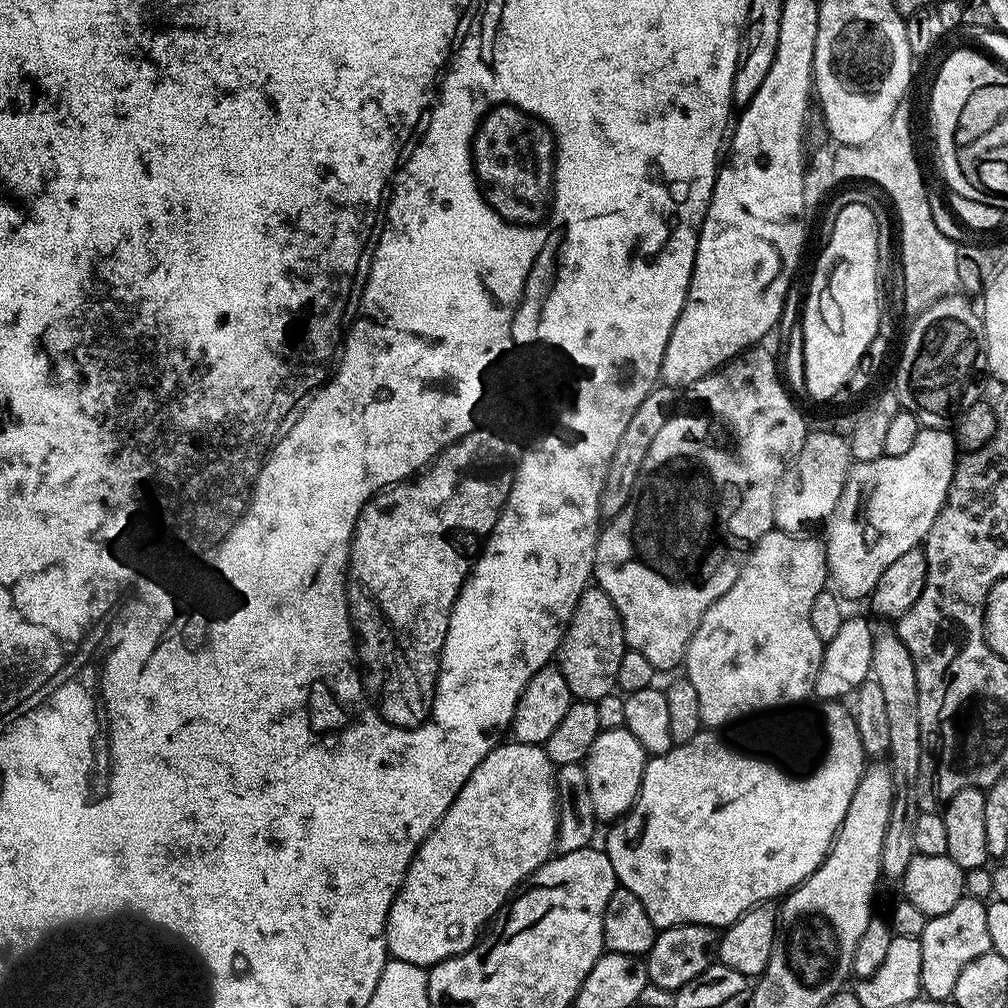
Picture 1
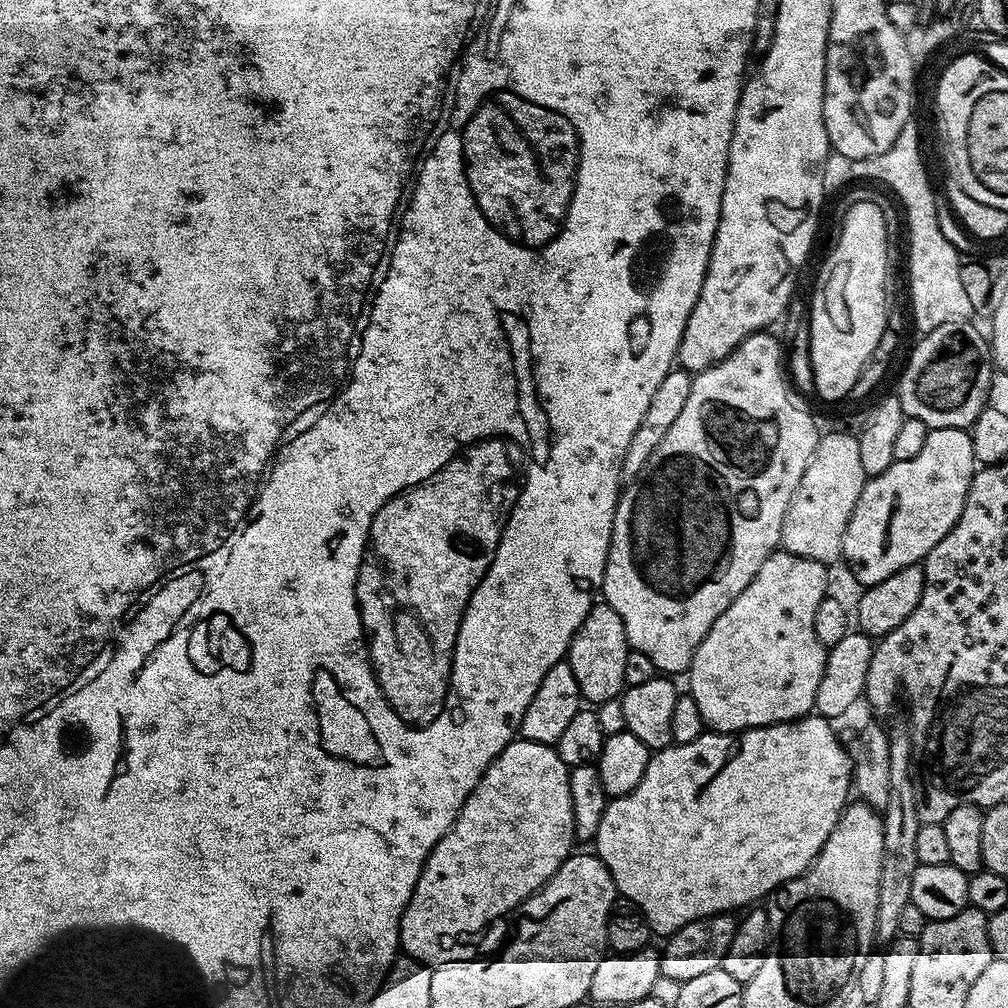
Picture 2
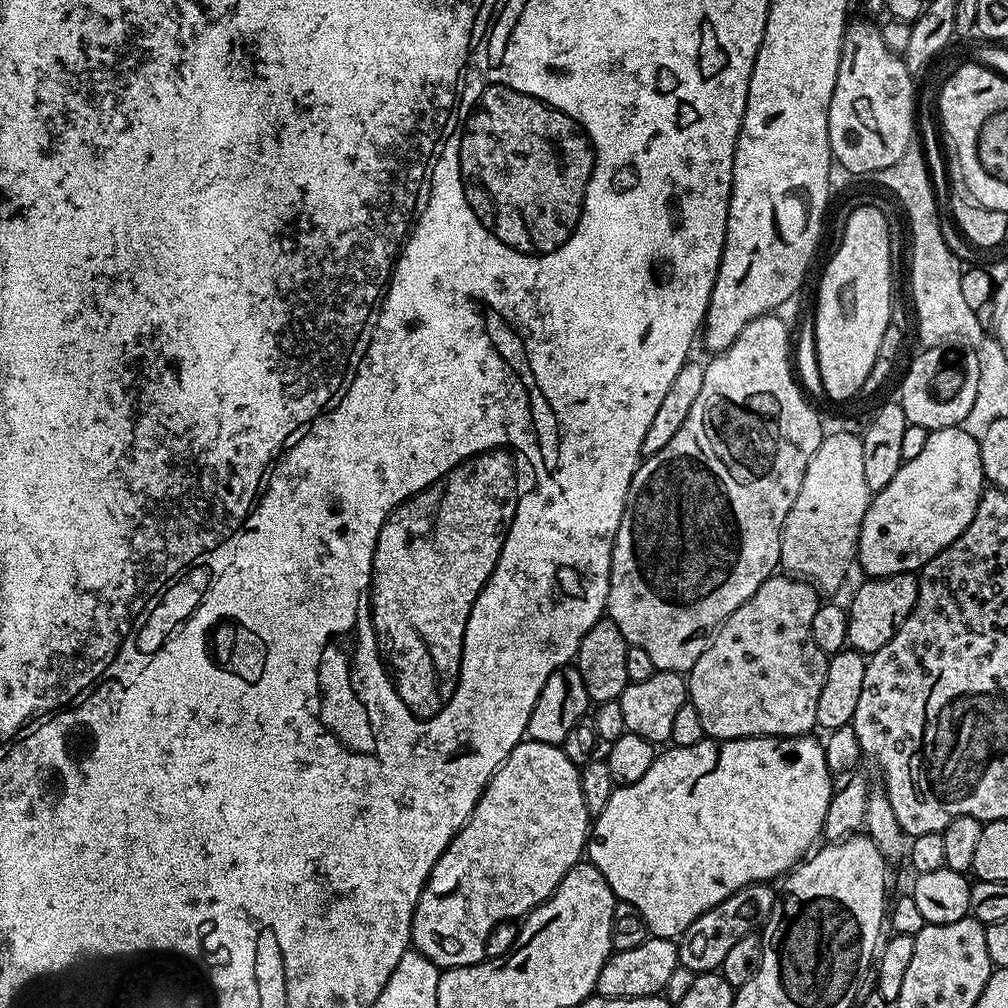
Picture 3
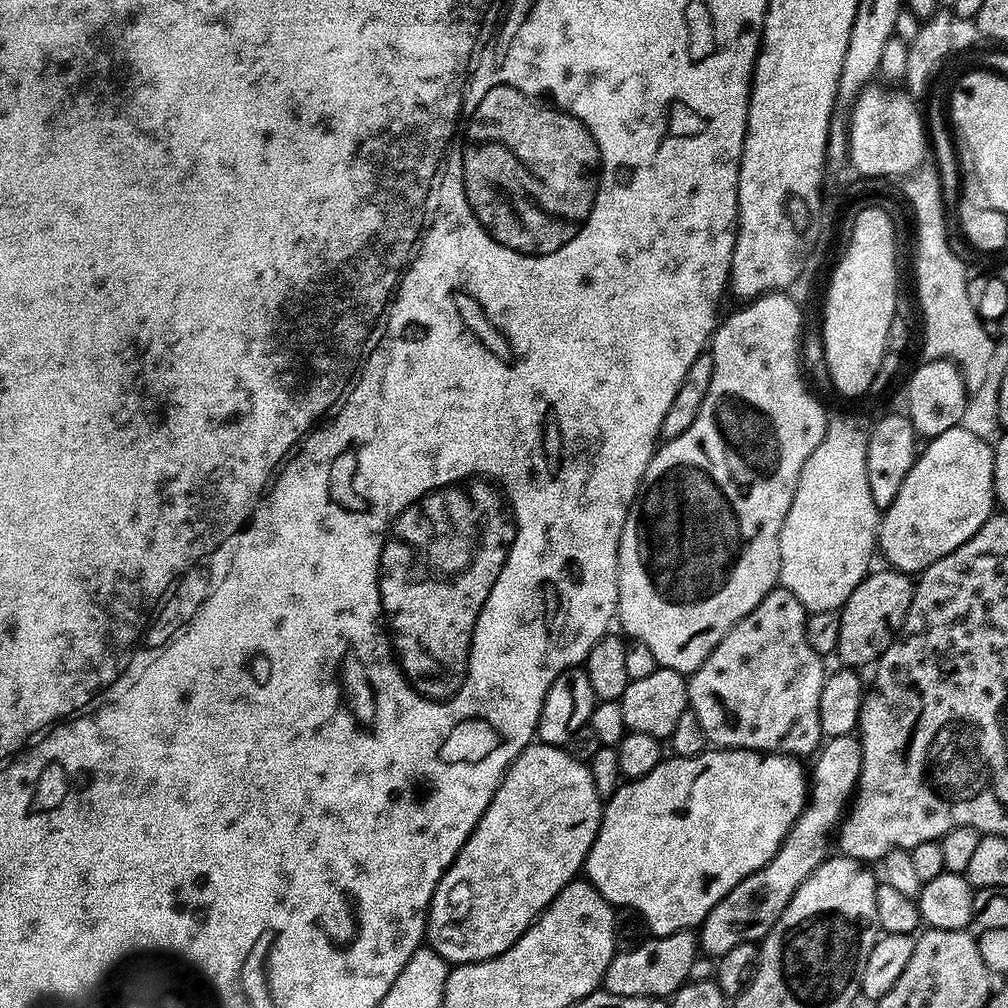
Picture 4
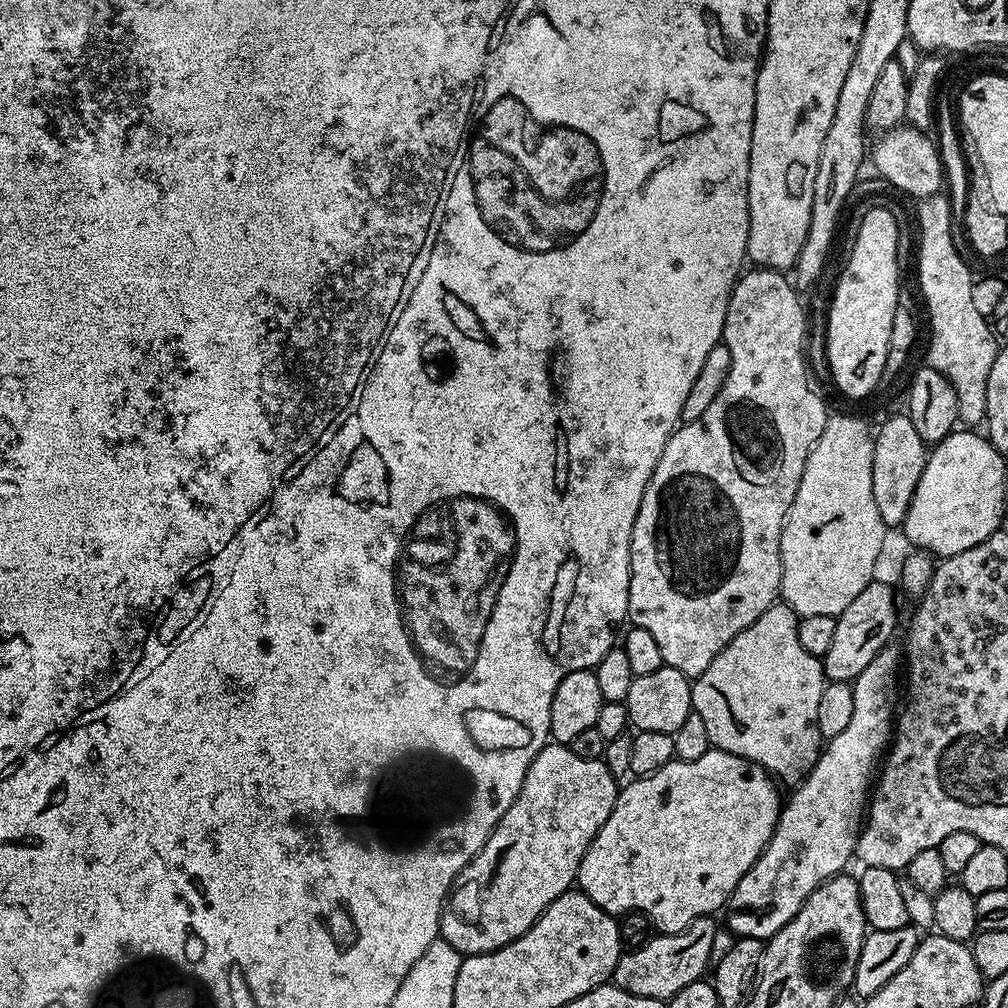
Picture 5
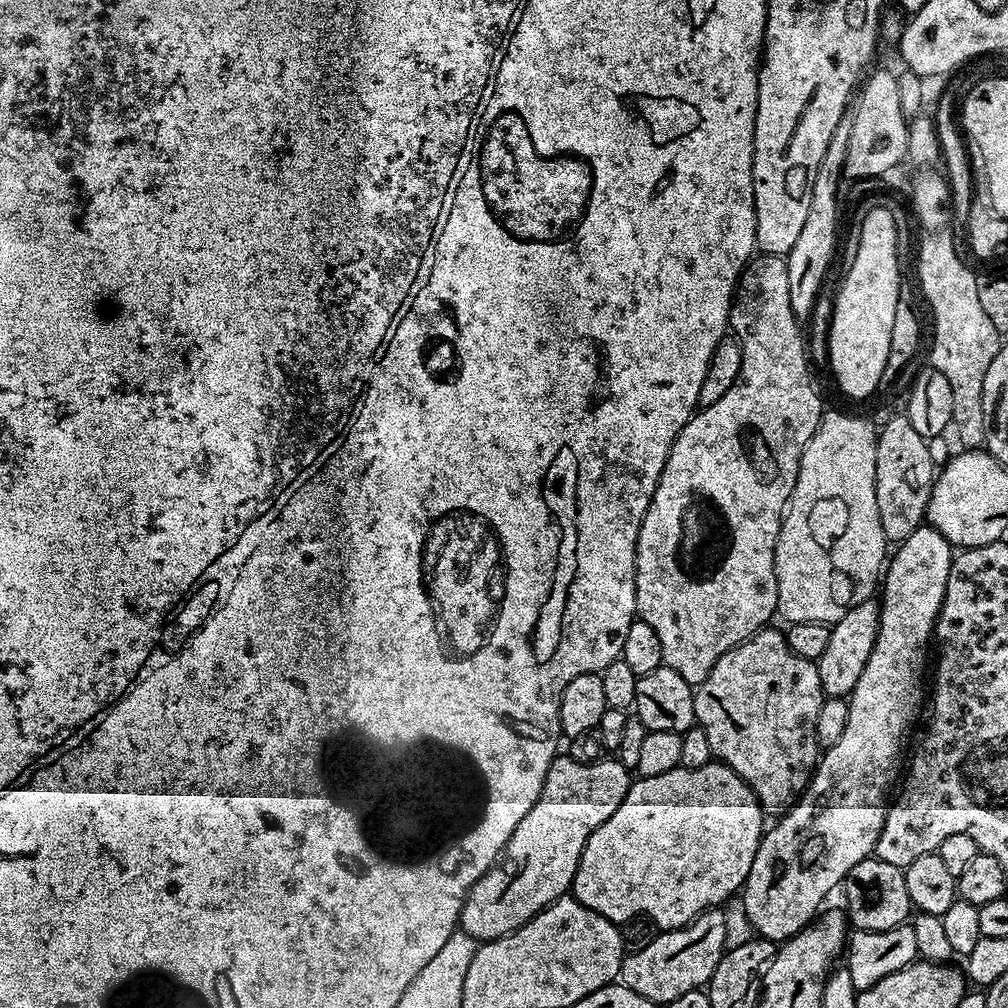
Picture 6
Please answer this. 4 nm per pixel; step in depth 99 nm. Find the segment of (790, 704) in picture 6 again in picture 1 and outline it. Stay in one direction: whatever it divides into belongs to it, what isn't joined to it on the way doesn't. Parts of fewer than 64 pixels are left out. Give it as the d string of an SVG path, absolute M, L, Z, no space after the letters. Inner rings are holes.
M773 530L767 532L755 548L752 549L742 574L738 578L738 582L734 582L734 586L722 596L718 598L718 602L714 602L714 606L710 606L710 610L706 610L706 614L702 618L702 622L698 626L698 630L690 638L688 649L684 655L682 665L686 678L694 686L694 691L698 693L698 710L700 711L700 722L705 729L708 730L724 730L727 724L732 724L735 720L740 720L743 716L748 716L751 712L764 712L767 708L780 708L776 710L784 710L787 704L796 704L799 700L804 700L813 695L815 680L818 678L818 672L823 666L823 654L825 645L818 638L818 634L814 634L814 626L810 623L810 606L814 606L814 598L818 598L818 594L825 591L826 585L829 583L830 573L828 571L828 550L823 543L820 544L816 540L811 540L808 534L793 534L790 532L782 532Z

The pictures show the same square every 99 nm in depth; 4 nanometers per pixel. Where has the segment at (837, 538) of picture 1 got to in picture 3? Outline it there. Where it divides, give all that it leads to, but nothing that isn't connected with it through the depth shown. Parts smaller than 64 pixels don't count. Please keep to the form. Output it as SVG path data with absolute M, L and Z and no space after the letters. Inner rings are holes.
M962 426L937 428L925 436L928 437L924 445L913 456L911 453L901 464L898 474L894 474L894 479L868 501L856 543L858 568L860 564L865 577L919 573L925 564L946 550L946 546L950 546L950 542L954 542L954 538L958 538L966 526L970 526L970 518L974 518L974 510L978 510L980 495L986 490L979 439L971 437Z

